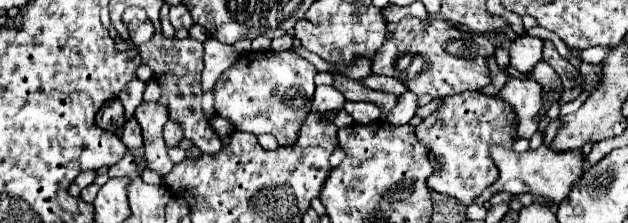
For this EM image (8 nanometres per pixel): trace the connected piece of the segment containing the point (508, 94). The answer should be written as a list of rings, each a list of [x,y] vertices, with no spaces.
[[[511,76],[511,82],[497,94],[505,100],[519,116],[519,138],[531,138],[537,132],[535,116],[541,108],[541,86],[534,80],[518,80]]]

